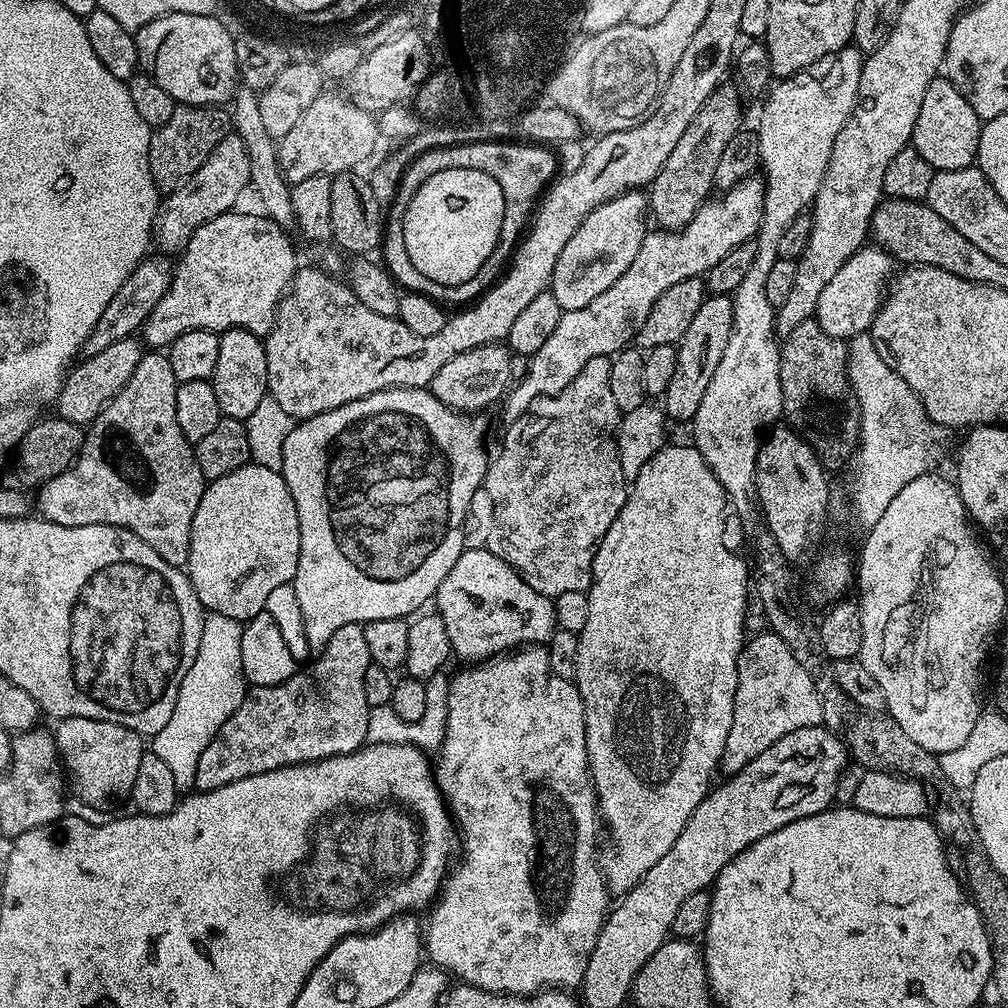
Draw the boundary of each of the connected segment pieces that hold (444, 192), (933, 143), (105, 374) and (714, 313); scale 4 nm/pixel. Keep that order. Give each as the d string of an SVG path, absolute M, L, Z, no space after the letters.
M442 170L434 178L426 178L404 210L404 241L410 262L430 282L439 284L464 284L478 274L478 270L492 256L498 242L498 234L504 225L504 195L502 186L482 174L482 170Z
M937 78L930 82L930 86L926 86L926 94L922 94L922 107L918 109L918 118L914 122L910 144L918 150L918 154L922 154L922 158L926 158L926 162L930 162L933 170L945 172L971 168L978 150L981 127L982 121L978 114L974 114L974 106L970 106L966 98L962 98L960 91L948 79Z
M127 336L122 338L122 342L114 342L114 346L106 346L106 350L102 350L98 354L84 356L65 375L60 385L54 401L55 415L61 420L74 422L81 426L91 424L94 418L98 418L101 410L119 394L122 386L126 386L126 382L134 374L138 362L145 355L145 345L136 336Z
M709 295L702 302L698 314L694 314L686 334L682 334L680 343L676 345L678 367L674 369L674 378L670 378L670 386L666 386L662 397L662 408L669 421L695 421L698 406L702 406L702 397L706 395L706 386L710 386L710 378L714 378L714 369L722 359L722 350L726 350L731 329L732 296Z

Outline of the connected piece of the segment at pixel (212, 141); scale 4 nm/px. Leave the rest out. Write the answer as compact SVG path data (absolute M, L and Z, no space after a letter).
M177 106L174 114L170 114L170 122L166 122L161 128L153 131L148 161L150 162L150 174L157 188L161 190L177 188L179 184L192 177L194 170L198 170L198 166L206 162L206 158L210 158L214 146L218 146L218 142L222 142L222 138L230 132L230 116L229 113L227 116L224 111L225 109L220 106Z

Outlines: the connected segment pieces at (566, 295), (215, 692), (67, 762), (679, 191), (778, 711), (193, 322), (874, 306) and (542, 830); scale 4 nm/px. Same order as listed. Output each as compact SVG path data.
M633 190L598 205L584 219L582 226L574 230L574 238L570 238L570 242L562 246L562 254L558 254L550 285L550 291L554 298L558 298L563 311L578 310L594 302L594 298L598 298L602 290L610 290L610 286L614 286L614 282L618 282L618 278L626 274L646 235L644 216L646 220L645 193Z
M217 612L205 615L198 654L190 670L186 670L186 678L182 678L170 722L166 722L166 726L162 726L162 730L151 737L150 751L158 754L162 762L166 762L170 774L174 774L177 789L188 790L195 785L202 750L210 746L230 714L234 714L234 710L238 710L238 706L244 701L246 681L242 670L243 633L244 624L239 620L226 618L226 614Z
M66 716L54 728L56 748L60 751L60 762L64 766L67 783L76 791L76 796L84 804L92 808L112 808L115 804L127 801L132 794L134 777L138 774L138 762L142 762L146 751L145 741L141 733L130 730L118 722L106 722L94 718L78 718Z
M729 82L721 83L720 87L708 95L702 110L694 114L690 126L686 126L686 134L678 138L670 158L658 170L656 179L650 185L650 216L657 220L664 230L679 230L690 222L704 201L713 195L716 183L718 161L722 159L722 150L730 144L730 138L742 130L740 124L744 120L744 112L740 109L740 96L736 88Z
M763 630L749 639L740 652L738 690L734 698L734 722L726 734L719 771L725 777L741 772L762 750L770 750L778 738L786 738L799 728L820 724L823 718L823 699L808 667L798 662L781 637Z
M223 212L218 218L208 220L190 238L188 247L175 261L172 281L154 306L150 318L144 323L142 340L149 349L164 350L182 334L190 330L226 332L229 328L244 328L261 338L268 335L276 320L276 307L298 271L296 252L284 234L285 229L267 216Z
M865 246L857 250L844 263L842 270L830 278L826 290L822 290L822 298L818 298L814 319L822 326L822 330L845 342L854 336L865 335L871 329L872 320L881 306L882 285L893 275L892 264L893 257L879 246Z
M525 646L519 650L513 651L511 654L505 655L503 658L493 658L487 662L477 663L475 666L464 666L464 669L457 674L452 680L452 685L448 688L448 720L442 724L442 739L439 741L440 761L434 764L434 779L447 803L450 805L451 815L454 817L455 823L458 825L458 836L464 839L464 857L460 860L460 865L447 877L446 883L443 885L442 891L439 893L438 899L435 901L434 907L431 909L432 917L428 920L428 928L426 924L426 956L428 956L433 965L443 968L453 977L457 976L457 981L471 984L473 988L481 988L487 992L503 992L509 996L530 996L534 992L539 992L546 988L559 988L562 990L572 990L584 983L584 971L588 965L590 954L594 950L594 946L598 942L598 934L602 930L605 919L610 911L610 893L608 885L604 882L604 873L602 871L601 861L596 860L596 835L602 832L602 824L598 819L598 809L596 806L596 791L592 785L592 775L588 769L588 755L586 754L586 726L584 725L584 699L580 696L575 683L571 679L568 680L558 673L552 672L552 668L548 665L548 656L544 653L545 649L540 646Z

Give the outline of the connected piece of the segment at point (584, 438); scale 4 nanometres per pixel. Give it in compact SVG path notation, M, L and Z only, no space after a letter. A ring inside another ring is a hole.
M607 356L590 358L586 366L570 382L570 386L563 388L561 392L553 396L539 396L529 408L523 412L518 419L511 421L507 426L508 433L504 436L504 445L500 448L500 457L493 459L488 465L488 472L484 475L483 488L490 494L494 501L494 526L490 529L490 538L486 545L489 552L498 558L502 558L513 570L520 573L520 576L538 594L554 598L558 594L566 594L570 590L587 592L592 587L592 563L594 554L614 518L622 510L622 506L628 497L628 488L622 474L622 462L618 458L618 446L616 445L616 430L620 426L621 411L618 402L614 402L614 390L610 390L610 370L612 361Z

